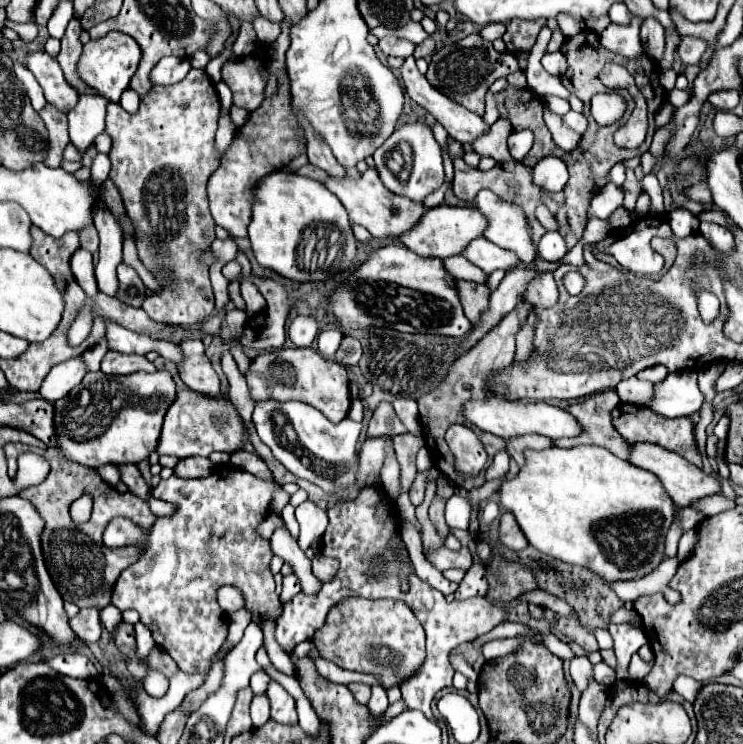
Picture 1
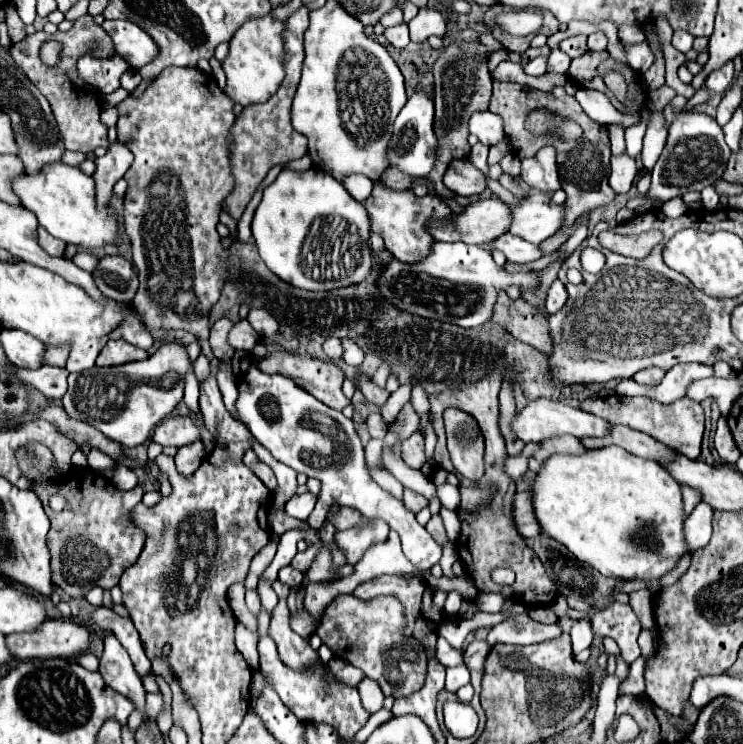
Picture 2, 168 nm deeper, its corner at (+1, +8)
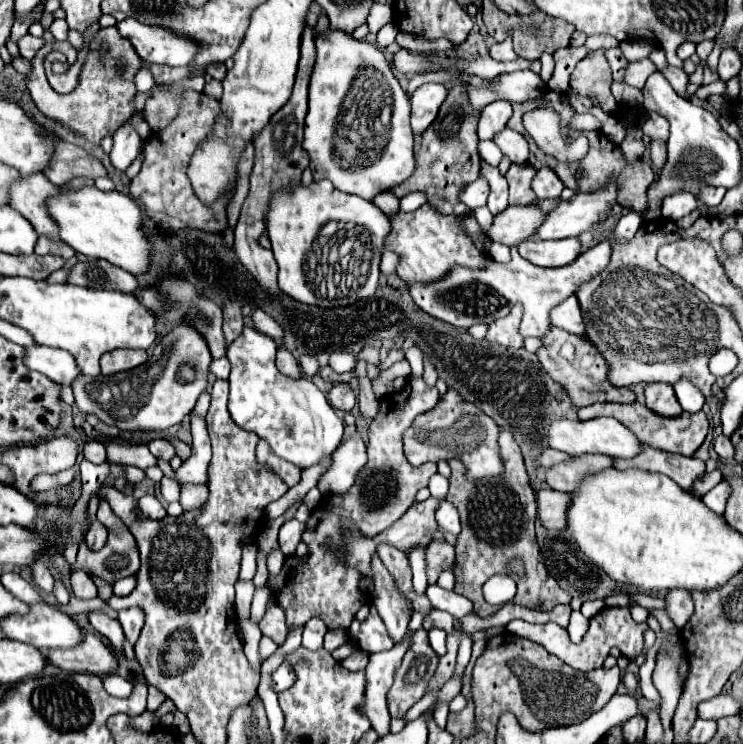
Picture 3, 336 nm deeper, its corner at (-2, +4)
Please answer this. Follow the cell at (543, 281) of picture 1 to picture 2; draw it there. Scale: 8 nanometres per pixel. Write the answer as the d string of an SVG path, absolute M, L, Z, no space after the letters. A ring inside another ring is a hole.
M558 279L550 285L546 299L548 299L548 313L550 313L550 315L564 307L564 303L566 303L566 299L568 299L568 293L564 291L564 285L562 285Z

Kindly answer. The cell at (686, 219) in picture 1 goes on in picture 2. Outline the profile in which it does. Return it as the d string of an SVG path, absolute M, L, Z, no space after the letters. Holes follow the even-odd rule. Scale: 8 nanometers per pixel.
M674 197L674 199L670 199L670 201L664 203L662 211L664 211L670 219L676 219L676 217L682 217L682 215L688 211L688 207L686 207L686 203L682 201L682 197Z

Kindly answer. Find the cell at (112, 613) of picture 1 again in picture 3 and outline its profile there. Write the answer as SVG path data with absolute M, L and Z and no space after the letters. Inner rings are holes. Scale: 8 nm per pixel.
M73 571L71 573L71 589L73 589L75 597L79 597L79 599L97 597L97 587L85 571Z

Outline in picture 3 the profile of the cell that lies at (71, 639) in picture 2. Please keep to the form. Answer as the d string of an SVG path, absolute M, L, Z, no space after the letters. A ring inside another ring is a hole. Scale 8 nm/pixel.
M85 633L81 645L71 649L49 649L49 663L61 667L69 673L95 673L95 675L109 675L117 671L117 657L115 653L103 645L103 641L93 635Z

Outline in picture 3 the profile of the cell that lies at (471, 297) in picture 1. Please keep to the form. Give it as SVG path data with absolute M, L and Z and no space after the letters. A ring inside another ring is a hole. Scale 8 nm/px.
M553 327L543 337L543 347L537 351L537 357L543 365L543 369L567 389L567 395L571 397L571 403L575 409L587 407L597 401L613 401L613 403L635 403L635 391L633 389L621 389L607 381L607 361L605 357L585 339L573 333L567 333L563 329Z

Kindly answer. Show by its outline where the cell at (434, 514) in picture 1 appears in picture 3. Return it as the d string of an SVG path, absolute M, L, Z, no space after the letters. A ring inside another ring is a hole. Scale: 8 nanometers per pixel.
M431 541L427 547L427 581L437 583L441 571L449 569L455 563L455 549L449 543Z

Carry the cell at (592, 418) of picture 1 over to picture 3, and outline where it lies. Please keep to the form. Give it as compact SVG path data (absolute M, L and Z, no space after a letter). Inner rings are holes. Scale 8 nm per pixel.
M643 445L643 451L633 459L617 459L615 467L619 469L635 467L635 469L651 471L651 473L663 473L671 477L681 489L691 493L693 493L693 483L697 481L697 477L705 475L705 463L701 459L665 453L649 445Z

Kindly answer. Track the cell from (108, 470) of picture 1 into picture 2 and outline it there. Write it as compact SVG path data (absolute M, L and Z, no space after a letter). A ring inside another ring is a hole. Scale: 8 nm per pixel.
M90 451L90 453L88 453L88 465L90 465L92 469L96 469L96 471L104 473L104 471L112 469L112 467L116 465L116 461L114 461L114 459L110 459L108 455L100 453L100 451Z

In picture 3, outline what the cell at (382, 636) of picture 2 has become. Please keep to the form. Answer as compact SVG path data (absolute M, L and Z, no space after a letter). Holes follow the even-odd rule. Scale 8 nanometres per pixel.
M419 629L411 635L411 645L403 657L403 663L401 667L395 671L395 683L393 687L389 689L387 693L387 703L389 703L389 713L391 717L405 717L405 713L425 695L425 687L429 683L429 679L433 677L435 669L437 669L437 663L439 663L439 657L437 653L431 649L429 645L429 639L427 639L427 631L425 629Z

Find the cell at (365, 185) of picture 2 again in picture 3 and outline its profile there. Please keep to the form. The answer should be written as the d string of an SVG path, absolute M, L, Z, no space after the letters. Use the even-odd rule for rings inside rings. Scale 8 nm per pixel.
M389 191L377 195L377 197L373 199L373 203L375 203L385 215L389 215L389 217L393 217L393 213L397 213L397 209L399 209L399 197L395 197L395 195L389 193Z

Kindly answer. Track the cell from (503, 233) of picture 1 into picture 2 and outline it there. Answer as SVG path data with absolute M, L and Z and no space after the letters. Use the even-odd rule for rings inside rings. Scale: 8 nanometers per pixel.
M546 193L528 195L520 205L510 209L510 233L534 245L540 245L544 239L552 237L564 221L564 205L552 205Z

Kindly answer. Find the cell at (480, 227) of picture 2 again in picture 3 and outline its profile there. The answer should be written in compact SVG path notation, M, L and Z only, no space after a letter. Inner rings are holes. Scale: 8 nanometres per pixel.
M539 205L507 207L503 213L495 217L489 229L489 239L509 247L519 245L519 241L525 239L539 239L535 237L535 233L539 225L543 225L543 217L547 217L547 213L541 211Z

